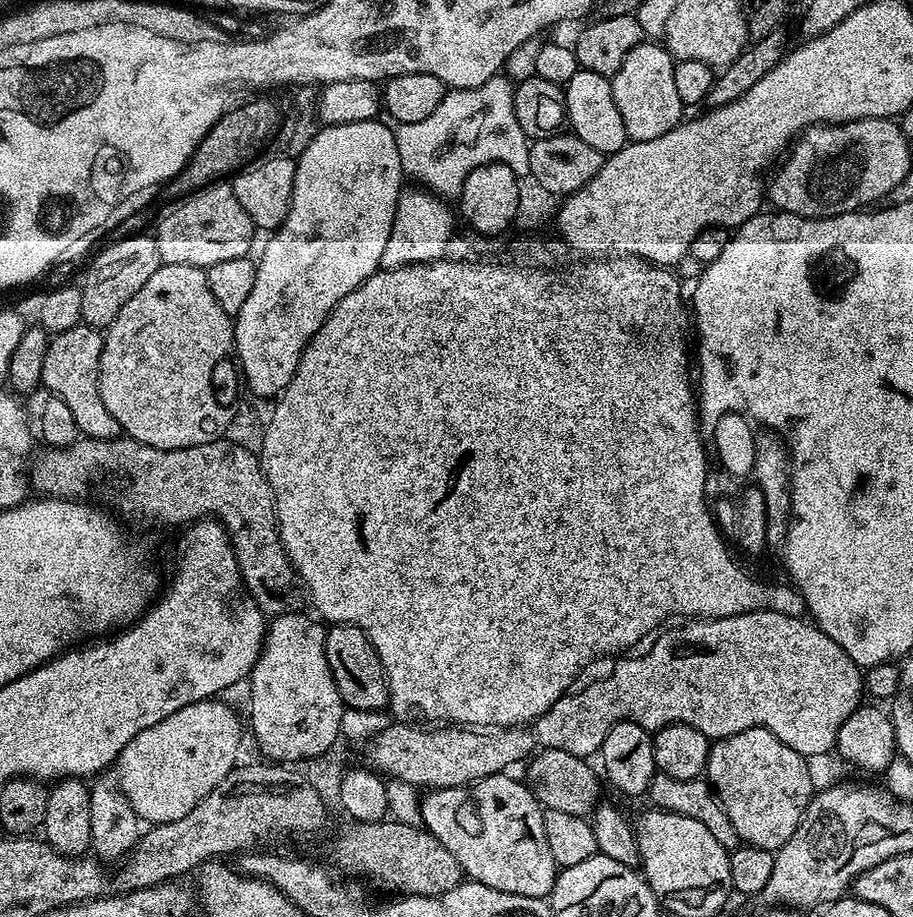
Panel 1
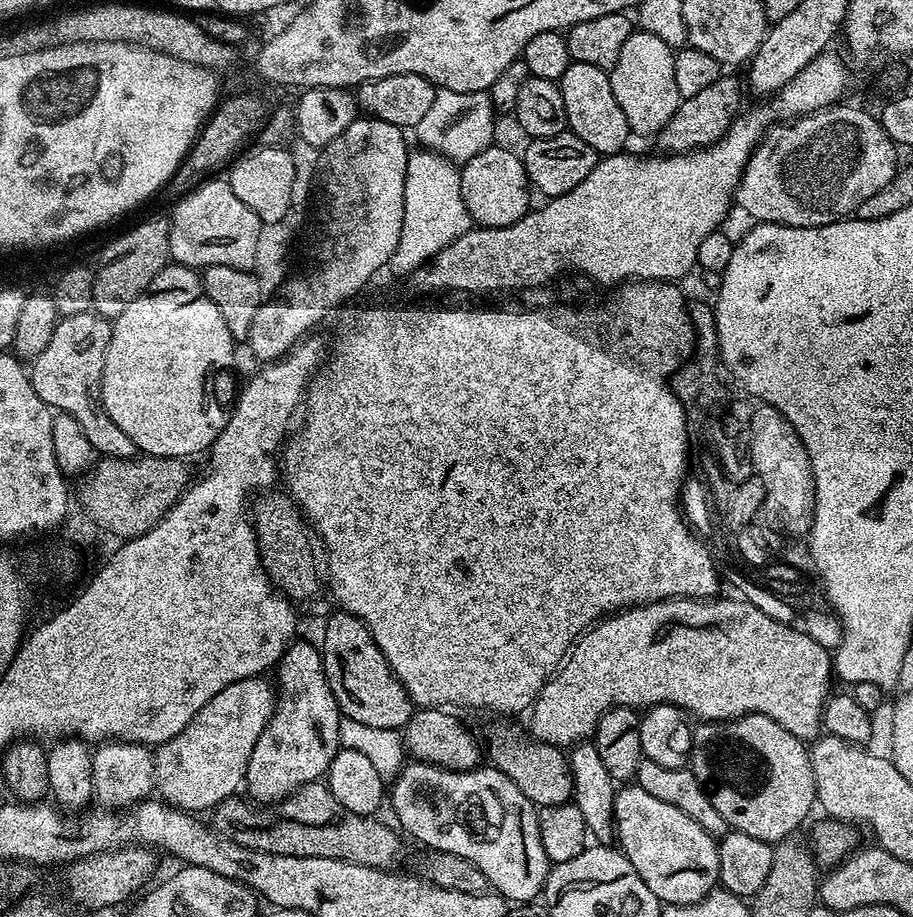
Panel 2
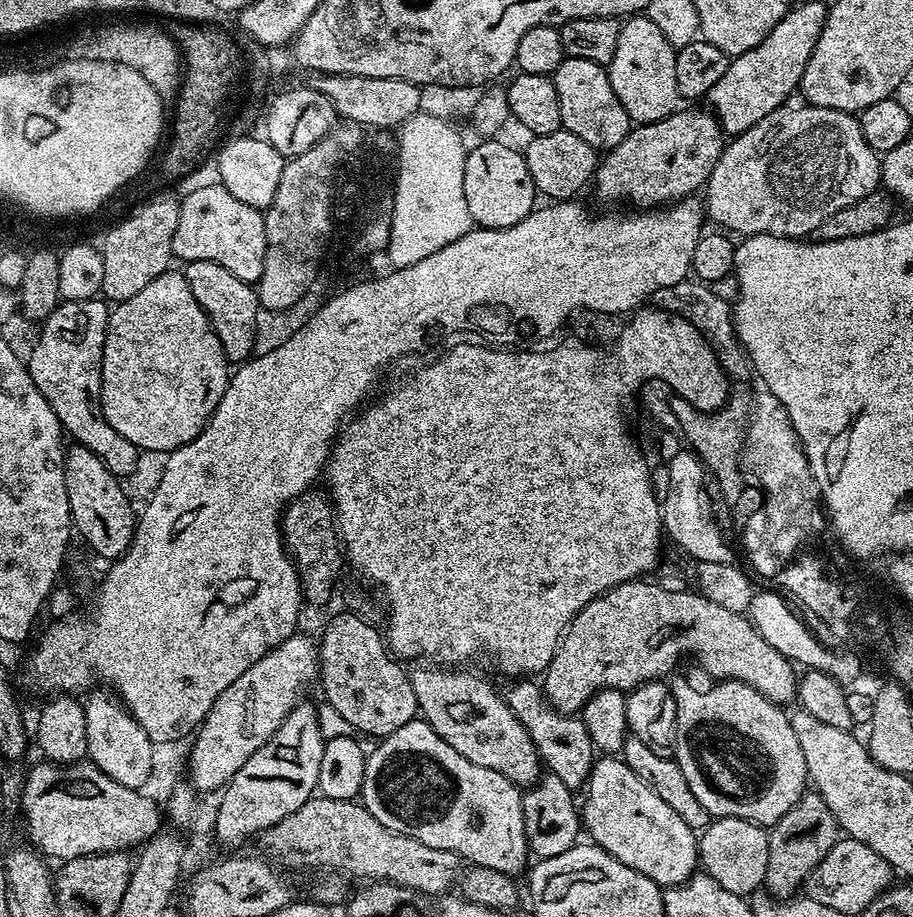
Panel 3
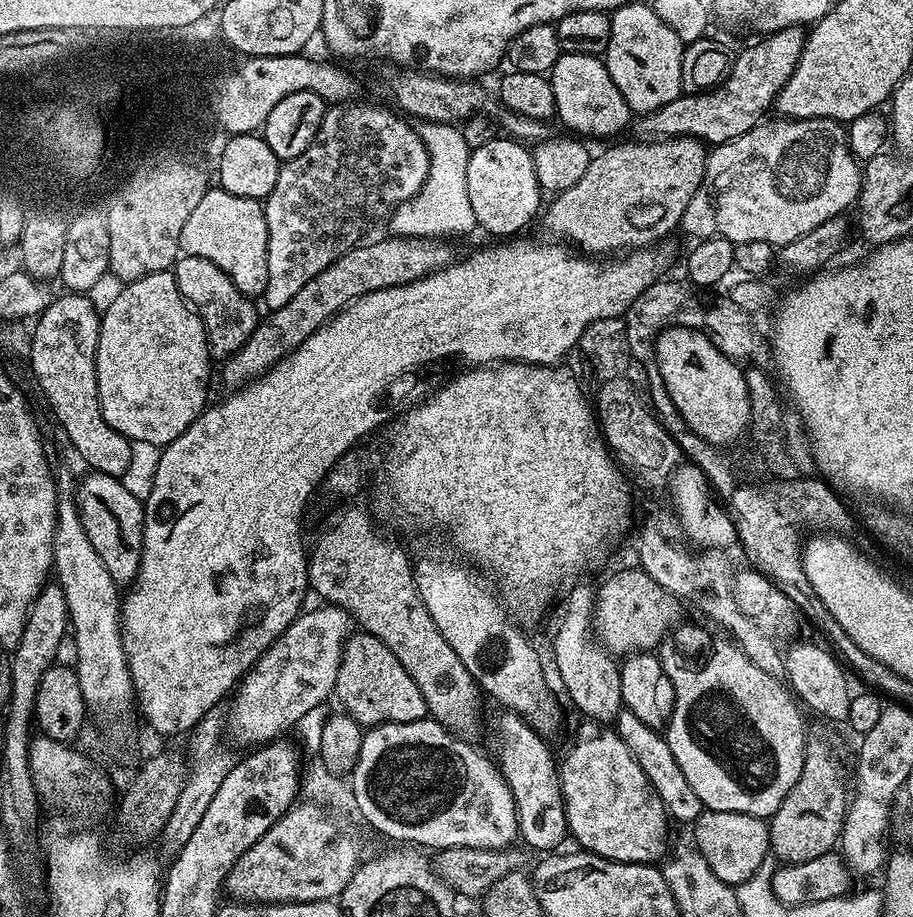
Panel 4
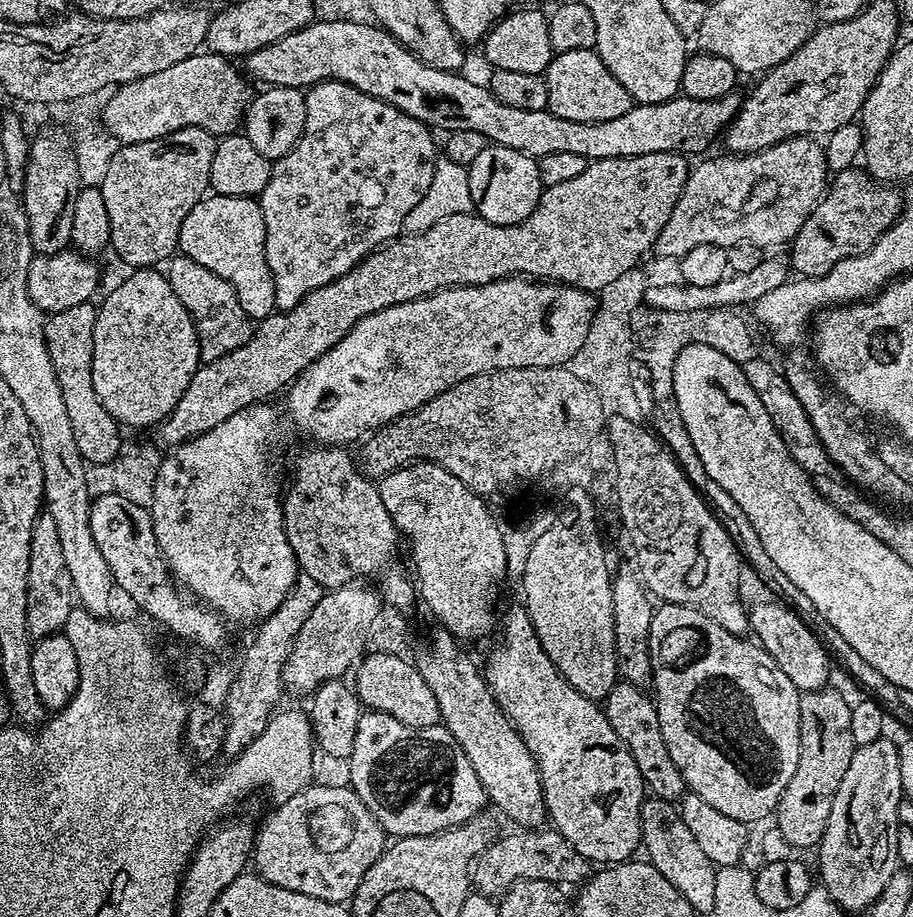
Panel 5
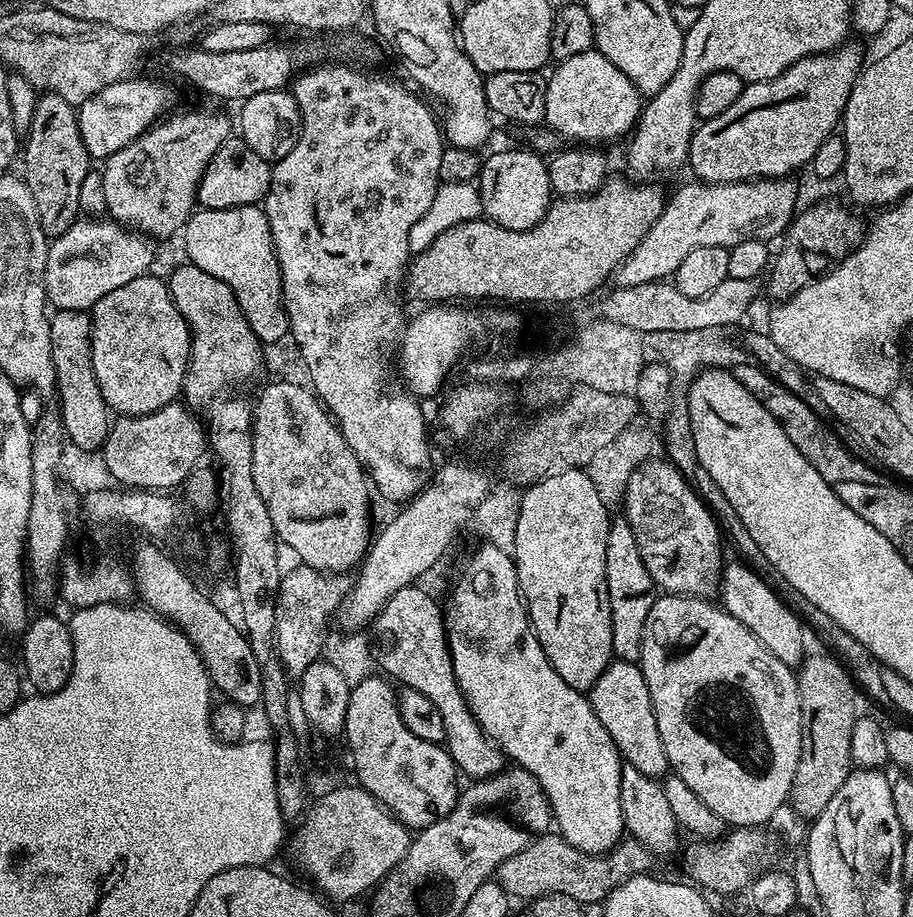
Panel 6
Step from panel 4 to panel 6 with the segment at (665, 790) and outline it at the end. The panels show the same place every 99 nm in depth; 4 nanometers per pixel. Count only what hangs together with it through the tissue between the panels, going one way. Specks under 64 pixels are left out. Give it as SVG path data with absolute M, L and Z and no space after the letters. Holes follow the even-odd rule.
M613 659L586 695L594 714L598 714L598 722L606 726L606 734L610 734L624 764L634 766L642 774L653 778L669 775L666 746L662 746L662 734L658 734L658 718L654 718L650 690L639 663Z

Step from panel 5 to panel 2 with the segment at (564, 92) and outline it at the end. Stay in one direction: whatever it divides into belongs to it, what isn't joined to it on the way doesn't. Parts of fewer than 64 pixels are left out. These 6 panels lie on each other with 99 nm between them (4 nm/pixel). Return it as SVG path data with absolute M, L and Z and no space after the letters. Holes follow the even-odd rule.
M573 62L558 83L562 90L562 102L566 102L566 118L572 135L582 138L582 142L586 142L586 146L593 148L601 157L625 151L627 144L624 143L630 137L630 129L626 114L622 114L622 106L618 106L618 98L614 98L611 75L598 66Z

